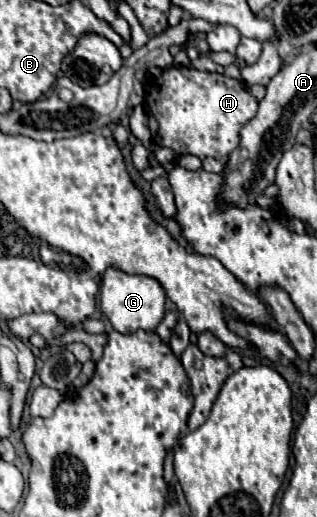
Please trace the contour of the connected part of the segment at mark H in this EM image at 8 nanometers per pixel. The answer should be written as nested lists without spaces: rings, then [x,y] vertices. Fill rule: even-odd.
[[[169,66],[155,78],[145,92],[145,106],[159,122],[155,132],[157,146],[171,148],[177,156],[195,154],[197,158],[225,160],[237,148],[239,130],[257,114],[257,100],[243,82],[225,74],[199,72],[187,66]]]

